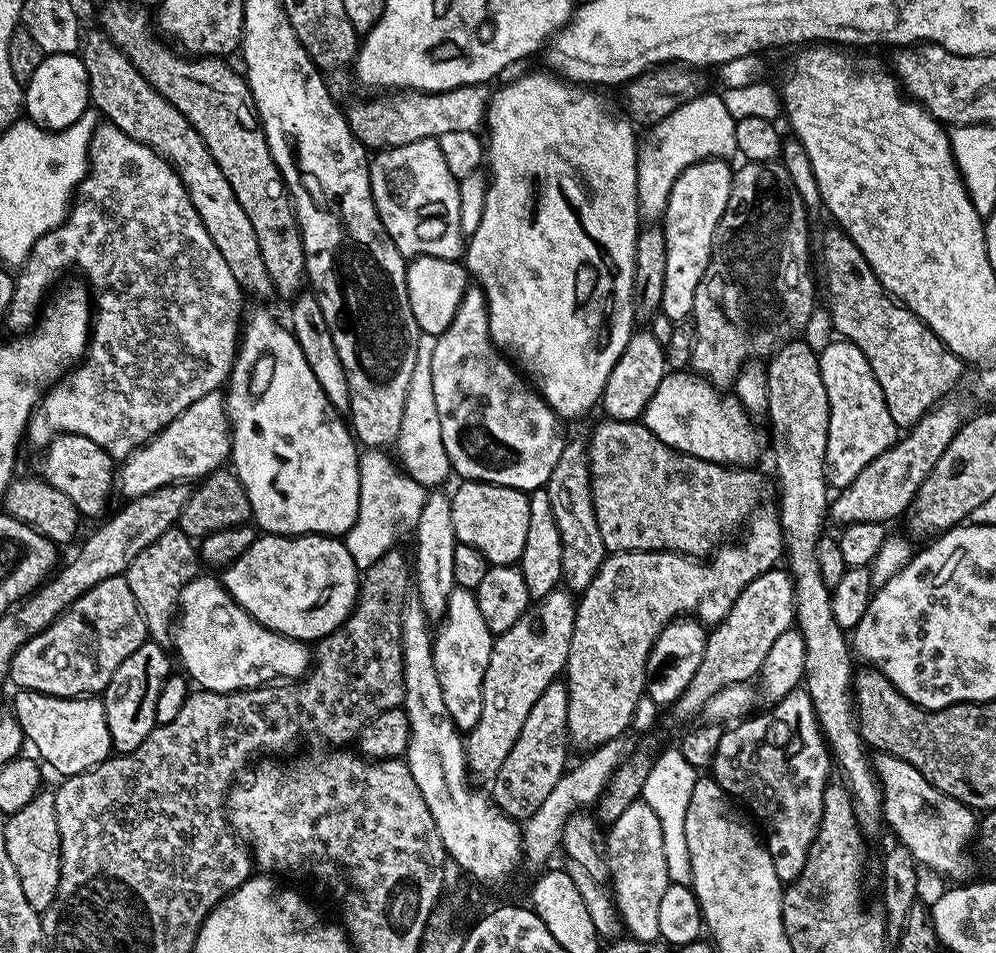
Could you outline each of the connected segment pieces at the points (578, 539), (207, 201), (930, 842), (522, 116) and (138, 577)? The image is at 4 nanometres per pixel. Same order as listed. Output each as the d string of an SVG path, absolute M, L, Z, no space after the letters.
M569 439L564 445L558 463L550 474L546 491L550 494L550 507L554 510L554 522L558 522L558 534L562 534L562 580L567 591L579 594L594 582L594 574L602 566L606 549L598 530L598 518L592 501L592 466L586 455L582 439Z
M95 30L83 37L82 59L88 75L88 95L93 109L105 121L120 128L126 135L138 142L148 144L155 152L167 158L172 167L180 175L180 181L186 186L190 200L202 218L202 226L206 226L206 234L218 246L218 254L226 258L226 266L238 278L241 288L249 297L272 296L273 286L270 274L266 272L266 262L262 262L262 250L258 250L258 238L254 234L254 226L250 218L246 218L246 210L242 210L242 202L234 198L234 190L230 190L230 182L226 182L226 174L214 162L206 142L194 130L194 126L180 111L126 58L126 54L106 35L103 30Z
M876 752L870 763L880 781L880 798L884 805L882 817L886 828L893 832L895 839L910 854L914 854L917 865L929 868L940 876L952 880L948 882L968 882L973 879L972 864L968 861L968 843L973 843L978 832L978 816L973 809L962 802L942 794L910 762L890 755L889 752Z
M543 70L544 72L532 72L529 76L520 76L517 80L509 82L505 88L500 88L497 92L493 91L490 96L488 106L488 118L486 121L487 131L492 131L489 136L486 136L486 164L487 167L492 167L490 171L490 179L488 189L486 190L486 206L482 210L482 222L478 222L478 230L474 230L474 234L466 244L466 267L470 273L471 279L475 281L478 287L484 291L484 297L488 303L488 317L490 318L490 334L496 347L501 353L531 383L534 385L537 392L544 397L545 402L554 409L556 415L561 418L567 416L580 416L583 412L588 412L592 407L601 403L604 395L604 387L606 386L606 378L610 378L610 370L614 370L614 366L618 362L618 358L622 354L622 350L626 350L626 342L632 337L634 331L634 317L632 315L632 279L634 278L634 246L636 245L636 233L642 227L642 217L640 215L640 195L638 194L638 170L636 169L636 158L638 155L638 135L637 129L634 127L631 119L619 116L616 112L611 112L608 109L608 104L599 96L599 91L589 90L584 86L577 86L571 82L565 82L561 77L553 74L551 71Z
M178 526L168 528L166 534L158 538L158 542L150 542L150 546L146 546L146 550L142 550L142 554L138 554L134 562L130 562L126 573L128 585L134 593L134 602L138 602L149 637L155 643L169 643L180 607L180 591L196 579L201 568L193 537L186 535Z

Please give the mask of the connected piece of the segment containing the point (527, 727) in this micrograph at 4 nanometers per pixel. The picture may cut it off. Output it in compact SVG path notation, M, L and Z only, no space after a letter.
M557 682L542 690L542 698L530 709L530 718L526 718L518 742L514 742L510 754L506 754L506 762L502 762L502 770L491 780L492 803L517 822L530 819L564 777L570 764L568 752L568 685Z

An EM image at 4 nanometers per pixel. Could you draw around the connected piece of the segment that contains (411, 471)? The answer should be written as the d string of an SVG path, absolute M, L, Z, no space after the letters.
M421 332L418 338L418 358L414 362L414 374L410 374L410 390L406 392L406 406L402 410L402 426L400 437L395 442L395 451L400 451L398 464L401 469L426 490L441 487L447 476L451 475L452 463L446 454L446 446L442 443L442 422L438 422L438 405L434 402L434 374L430 374L430 358L434 358L436 337Z

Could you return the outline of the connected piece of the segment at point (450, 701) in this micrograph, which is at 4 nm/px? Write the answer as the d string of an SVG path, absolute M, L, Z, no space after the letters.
M456 587L450 594L446 614L435 629L432 653L434 670L438 670L438 686L442 686L446 710L450 710L450 718L464 734L478 726L478 718L482 718L482 686L486 666L490 662L493 639L493 632L482 619L482 610L478 610L475 591L471 588Z

